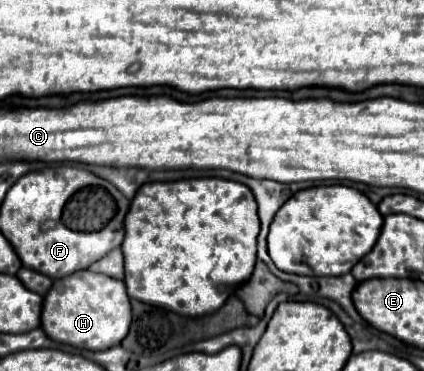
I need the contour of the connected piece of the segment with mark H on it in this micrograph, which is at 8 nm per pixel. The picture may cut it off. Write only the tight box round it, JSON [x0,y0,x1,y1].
[41,270,131,350]

